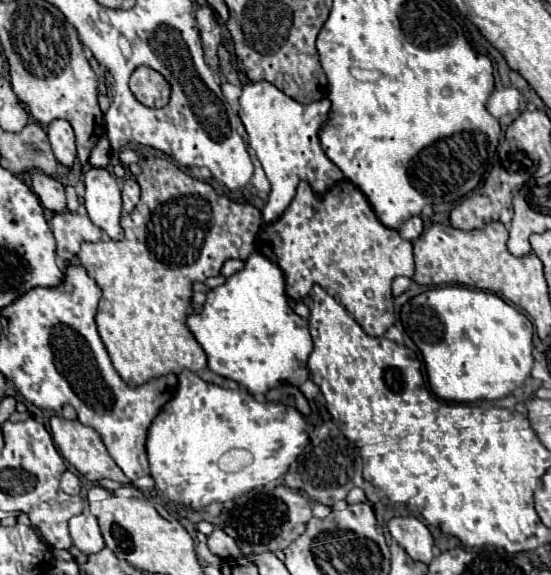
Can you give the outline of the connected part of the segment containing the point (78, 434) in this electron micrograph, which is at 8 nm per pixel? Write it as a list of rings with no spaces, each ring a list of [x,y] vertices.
[[[52,417],[50,419],[50,433],[54,437],[54,443],[58,445],[62,457],[74,465],[78,469],[78,473],[82,473],[86,479],[90,481],[100,481],[100,479],[112,479],[112,481],[118,481],[122,485],[130,485],[130,479],[126,479],[124,483],[124,473],[122,469],[112,461],[112,457],[108,455],[106,451],[106,445],[102,443],[102,437],[92,429],[92,427],[86,427],[82,425],[78,419],[74,421],[68,421],[64,417]]]

